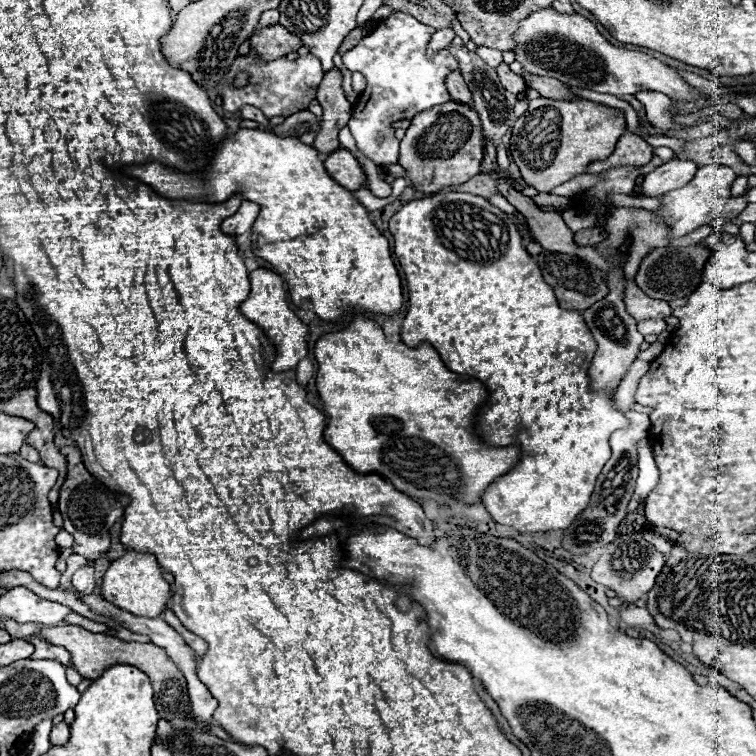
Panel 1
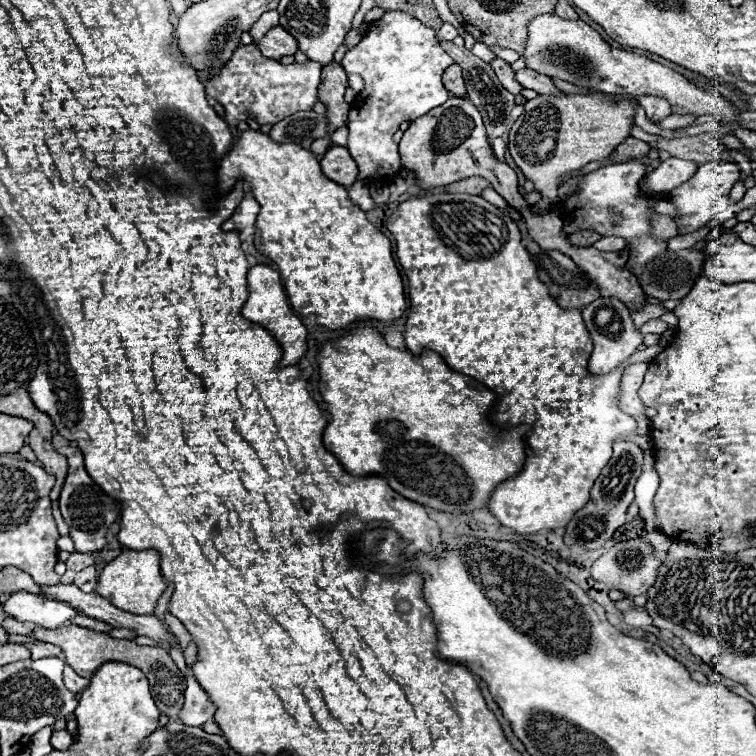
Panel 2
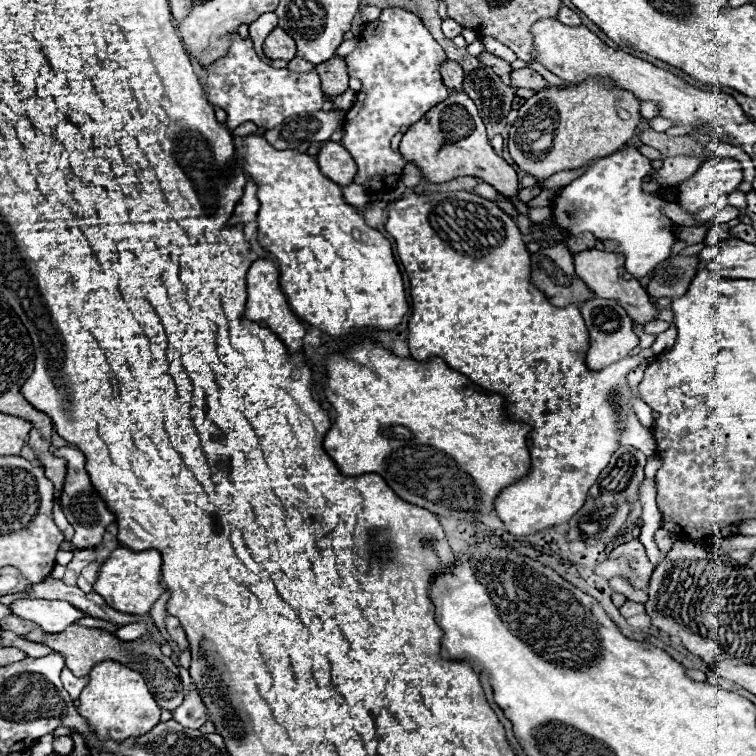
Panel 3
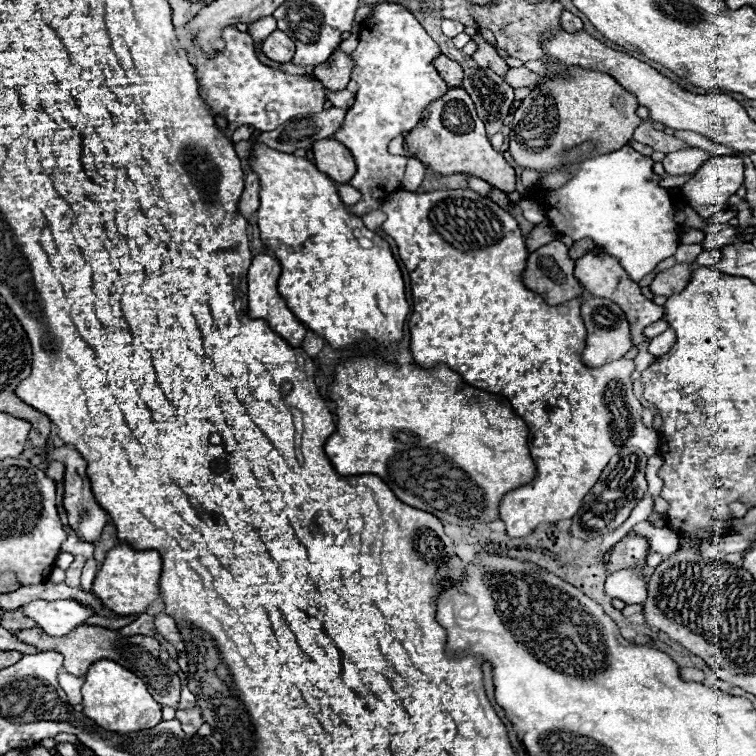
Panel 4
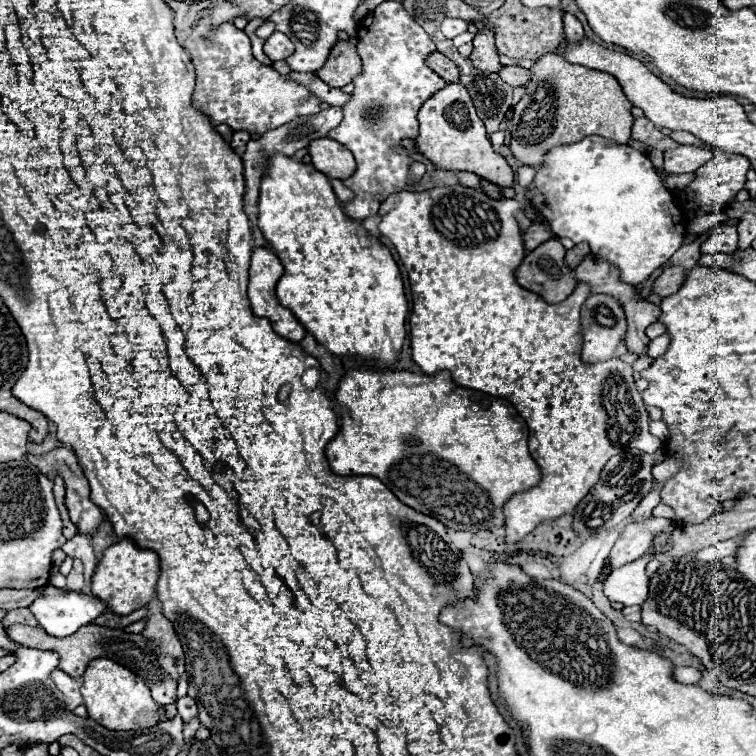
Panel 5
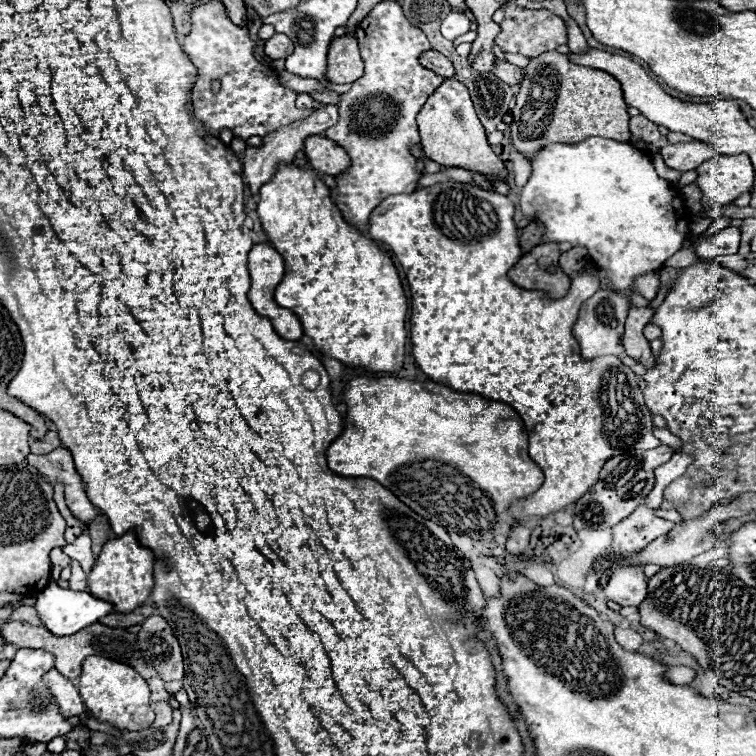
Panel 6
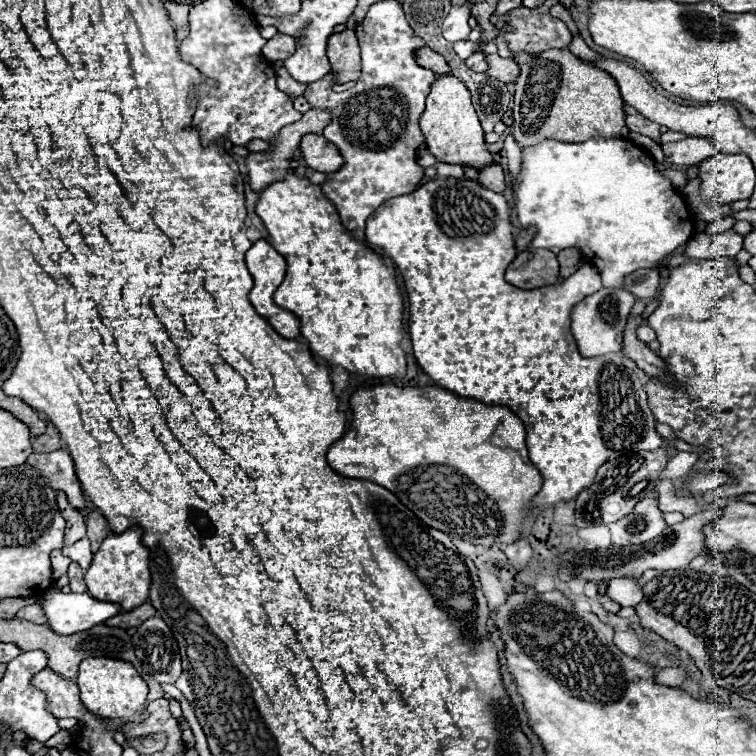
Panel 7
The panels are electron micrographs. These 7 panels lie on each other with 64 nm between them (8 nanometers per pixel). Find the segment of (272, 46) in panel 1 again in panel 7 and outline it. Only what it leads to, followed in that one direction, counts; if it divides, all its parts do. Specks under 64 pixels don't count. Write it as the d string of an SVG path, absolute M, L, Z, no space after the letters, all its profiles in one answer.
M278 32L274 38L266 42L266 46L262 48L262 54L268 60L286 60L288 56L294 54L294 48L296 48L296 40L288 34Z

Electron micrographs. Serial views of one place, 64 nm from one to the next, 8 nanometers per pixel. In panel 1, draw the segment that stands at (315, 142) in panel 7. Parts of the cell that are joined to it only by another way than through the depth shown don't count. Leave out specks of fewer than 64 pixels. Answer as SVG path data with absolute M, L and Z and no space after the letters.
M344 148L332 152L326 160L324 166L328 170L328 174L344 188L348 188L350 192L360 190L362 186L366 186L366 172L362 170L362 166L358 164L358 160Z

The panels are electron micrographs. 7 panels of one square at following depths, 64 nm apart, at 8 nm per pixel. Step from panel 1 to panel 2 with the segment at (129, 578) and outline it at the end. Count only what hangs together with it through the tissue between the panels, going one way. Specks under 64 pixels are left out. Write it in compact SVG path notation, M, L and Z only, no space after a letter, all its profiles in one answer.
M124 550L118 558L106 564L96 586L96 592L100 596L110 600L116 608L128 610L130 614L154 614L156 604L164 594L164 590L166 590L166 580L162 578L160 558L154 550L144 550L144 552Z

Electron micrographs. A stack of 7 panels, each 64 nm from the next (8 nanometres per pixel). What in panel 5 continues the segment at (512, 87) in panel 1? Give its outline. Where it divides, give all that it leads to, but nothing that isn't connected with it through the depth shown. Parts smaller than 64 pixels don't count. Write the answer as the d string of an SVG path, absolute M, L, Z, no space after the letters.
M494 30L490 32L478 32L474 36L474 52L470 54L470 60L480 70L498 72L502 68L496 46L494 46Z

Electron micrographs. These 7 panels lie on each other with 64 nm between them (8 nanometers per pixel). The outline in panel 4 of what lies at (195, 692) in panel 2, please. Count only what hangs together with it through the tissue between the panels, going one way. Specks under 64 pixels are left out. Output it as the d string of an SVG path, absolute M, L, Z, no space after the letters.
M198 706L188 708L188 710L176 710L176 718L180 720L182 730L184 730L186 734L196 734L196 730L204 724L202 712L200 712Z

